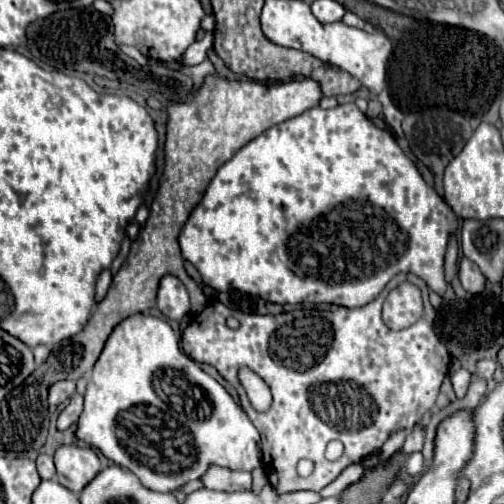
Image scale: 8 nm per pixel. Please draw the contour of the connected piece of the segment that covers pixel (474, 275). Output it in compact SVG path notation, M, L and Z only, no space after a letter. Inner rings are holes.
M461 257L459 261L459 279L469 293L481 293L485 287L485 277L481 275L479 267L465 257Z

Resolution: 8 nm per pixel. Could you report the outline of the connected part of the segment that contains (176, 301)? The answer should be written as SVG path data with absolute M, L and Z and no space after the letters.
M165 275L161 279L157 293L157 307L171 321L181 321L189 313L189 295L185 285L177 277Z

